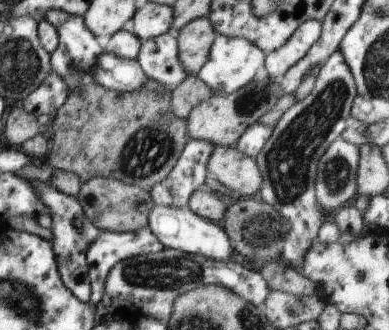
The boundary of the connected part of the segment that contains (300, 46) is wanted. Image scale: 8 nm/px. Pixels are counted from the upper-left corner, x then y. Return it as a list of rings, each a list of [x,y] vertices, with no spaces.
[[[308,19],[292,32],[286,42],[277,49],[266,54],[263,66],[267,77],[276,80],[296,65],[309,52],[312,45],[319,40],[322,32],[322,22],[318,19]]]

